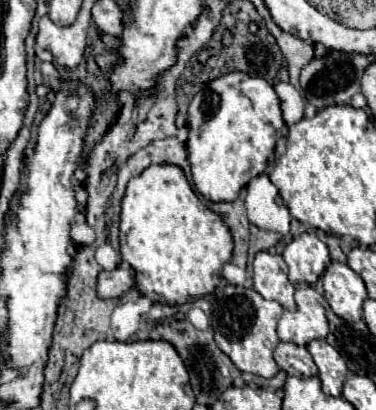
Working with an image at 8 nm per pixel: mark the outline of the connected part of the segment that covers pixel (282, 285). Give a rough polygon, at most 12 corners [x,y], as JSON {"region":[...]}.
{"region":[[281,255],[253,261],[255,291],[295,311],[295,287]]}

